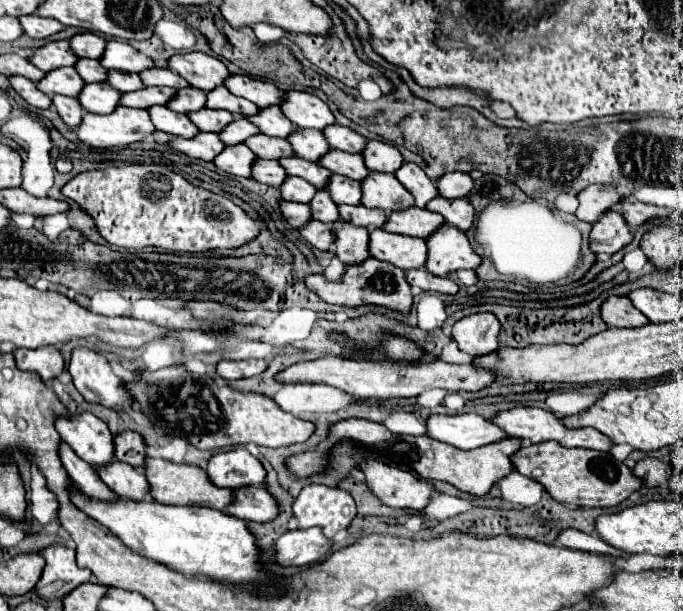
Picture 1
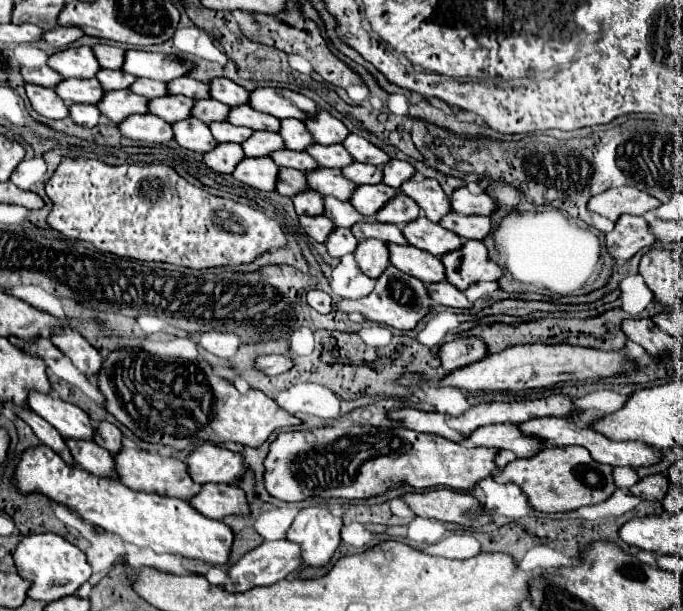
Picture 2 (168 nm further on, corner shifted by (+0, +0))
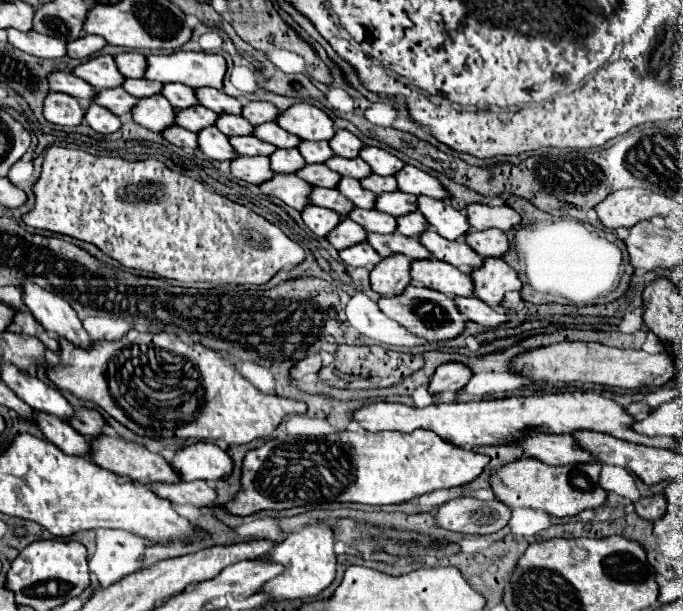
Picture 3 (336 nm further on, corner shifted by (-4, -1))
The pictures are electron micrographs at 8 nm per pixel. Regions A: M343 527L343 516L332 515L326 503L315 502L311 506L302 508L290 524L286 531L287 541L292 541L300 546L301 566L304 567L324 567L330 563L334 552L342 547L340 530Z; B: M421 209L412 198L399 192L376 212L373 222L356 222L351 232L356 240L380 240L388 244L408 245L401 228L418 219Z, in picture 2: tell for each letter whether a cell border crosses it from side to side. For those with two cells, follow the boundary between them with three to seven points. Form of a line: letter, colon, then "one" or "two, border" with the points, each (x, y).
A: one
B: two, border (374, 220), (388, 223), (401, 227)

